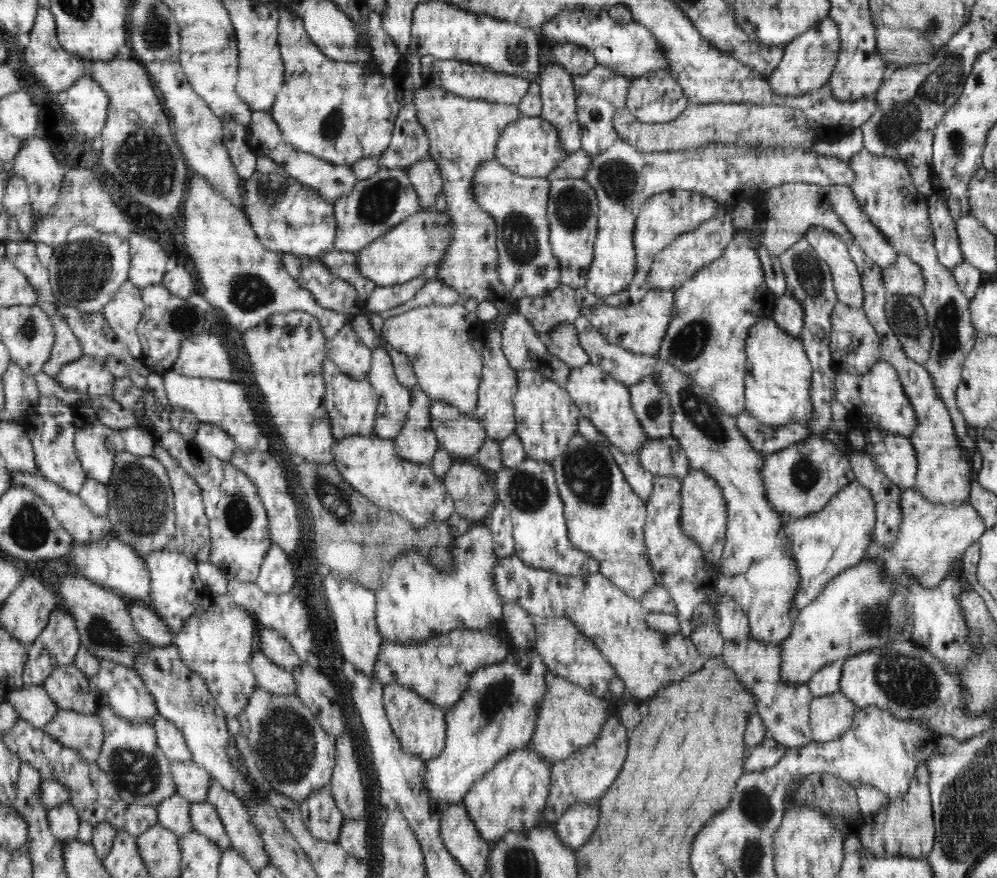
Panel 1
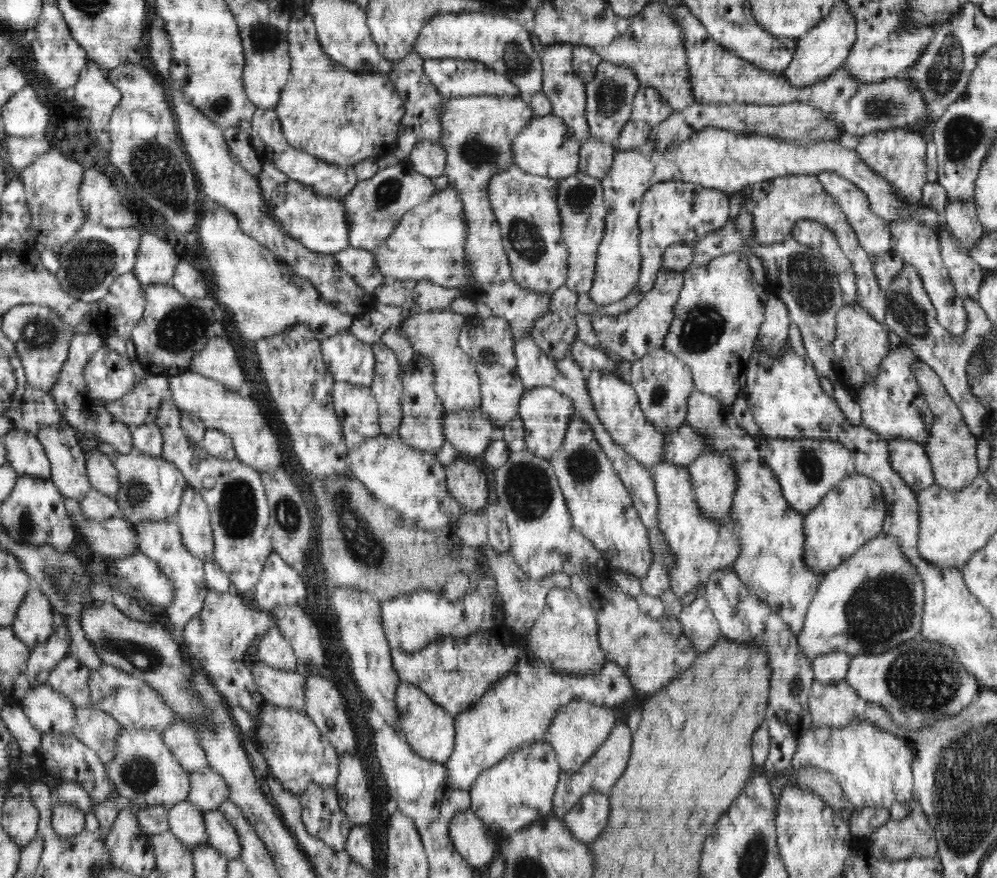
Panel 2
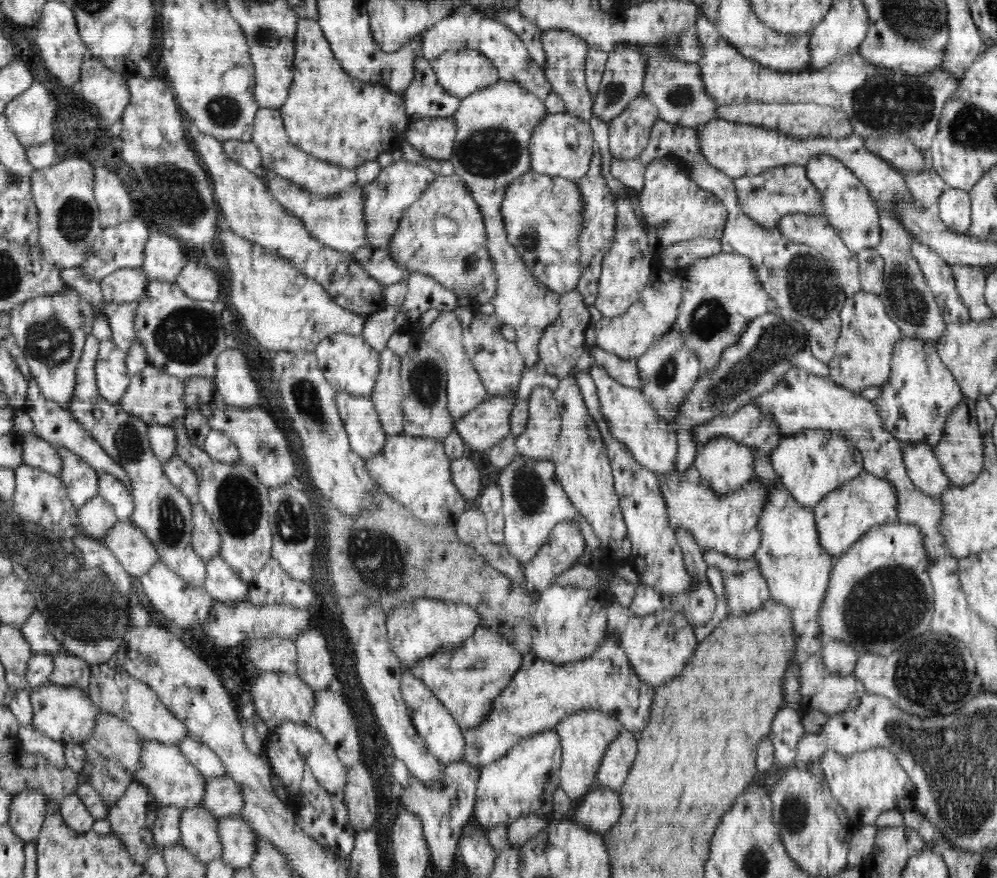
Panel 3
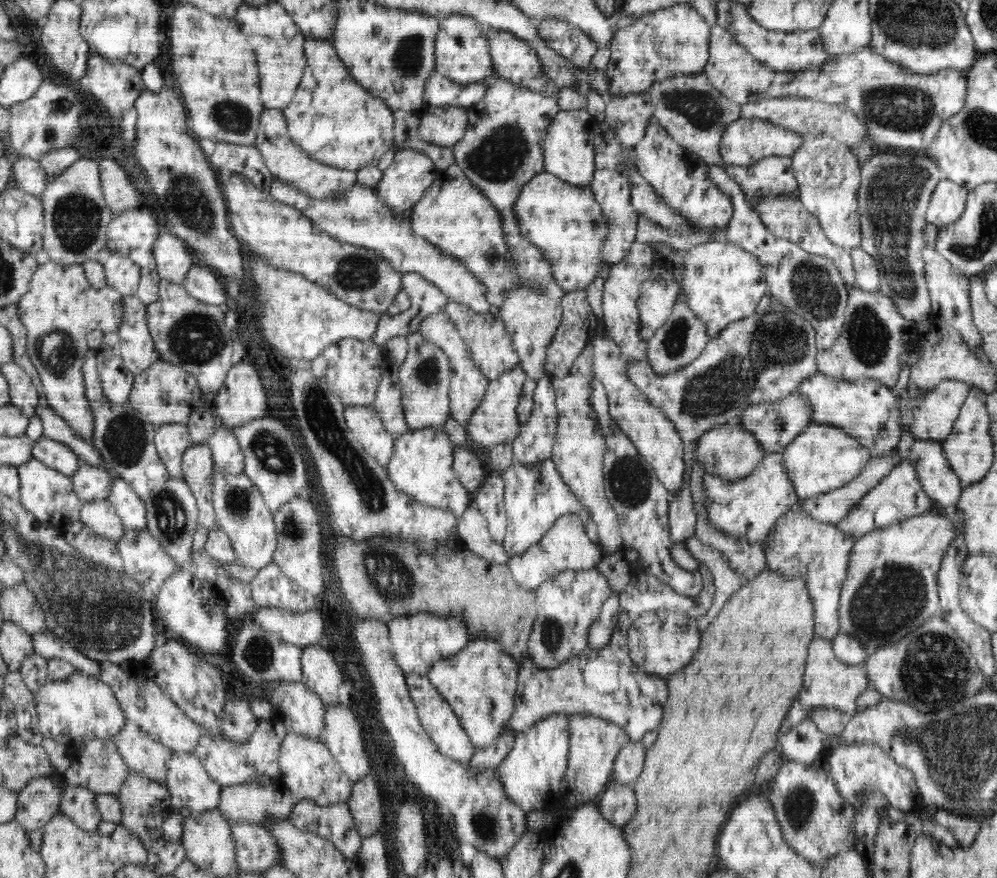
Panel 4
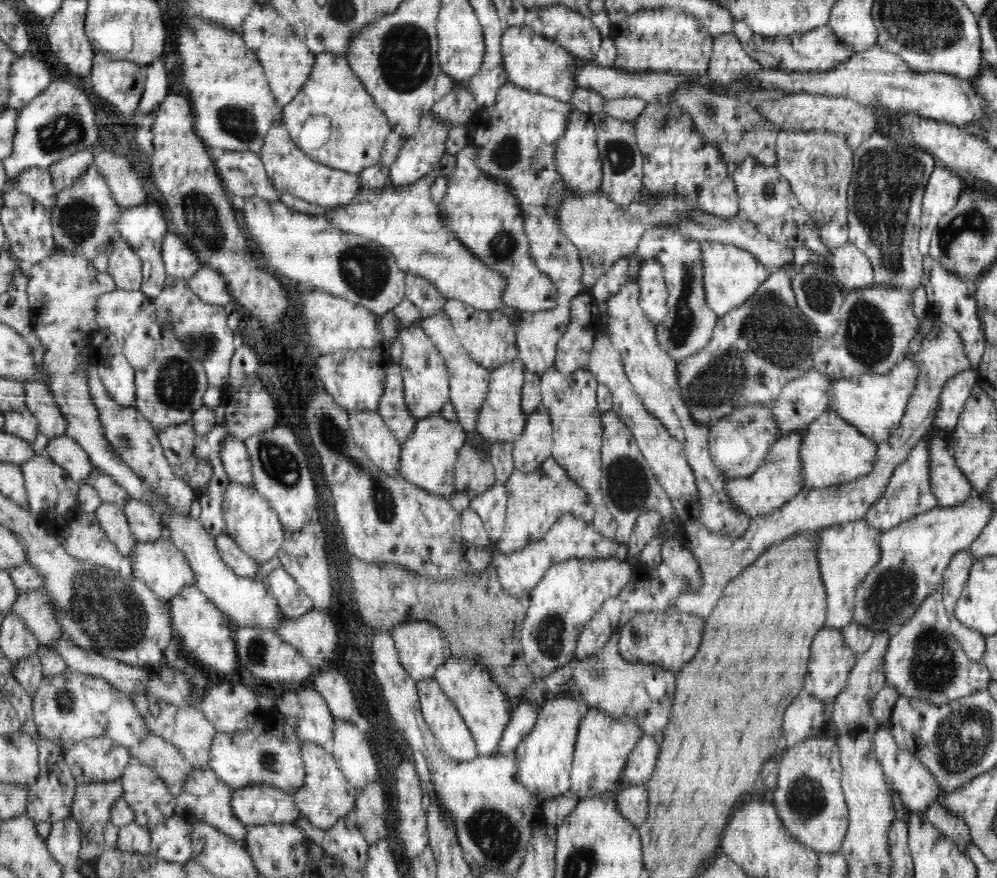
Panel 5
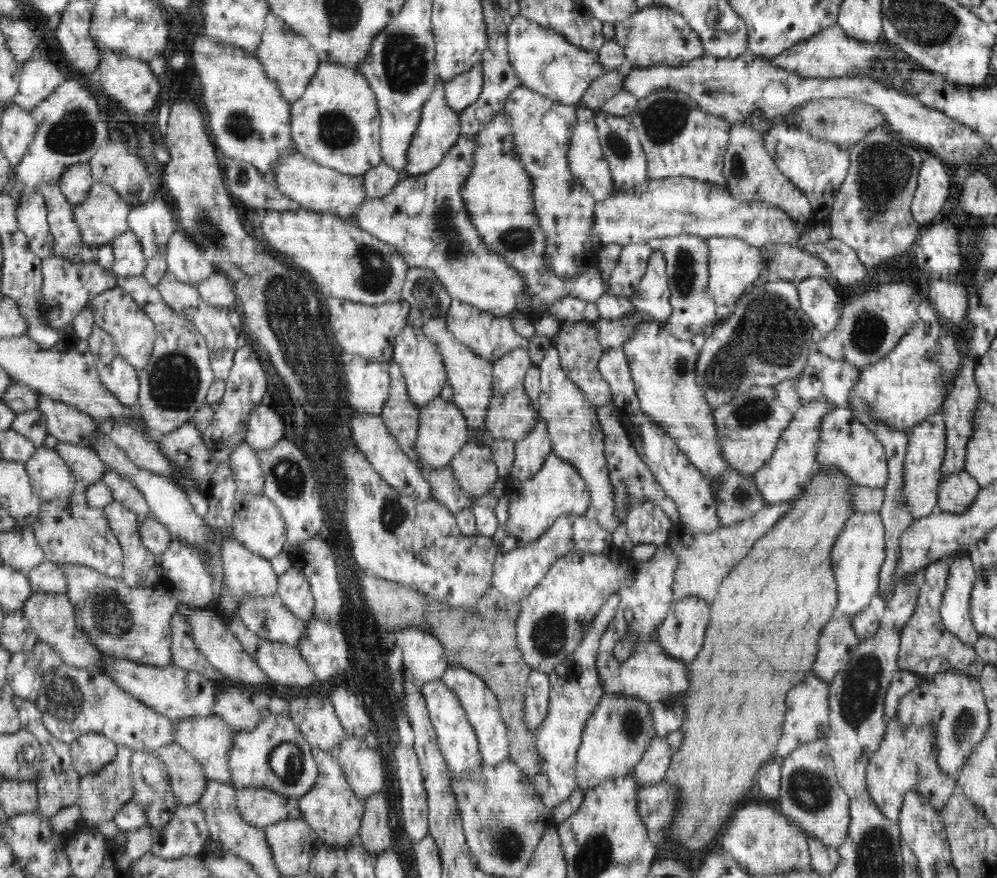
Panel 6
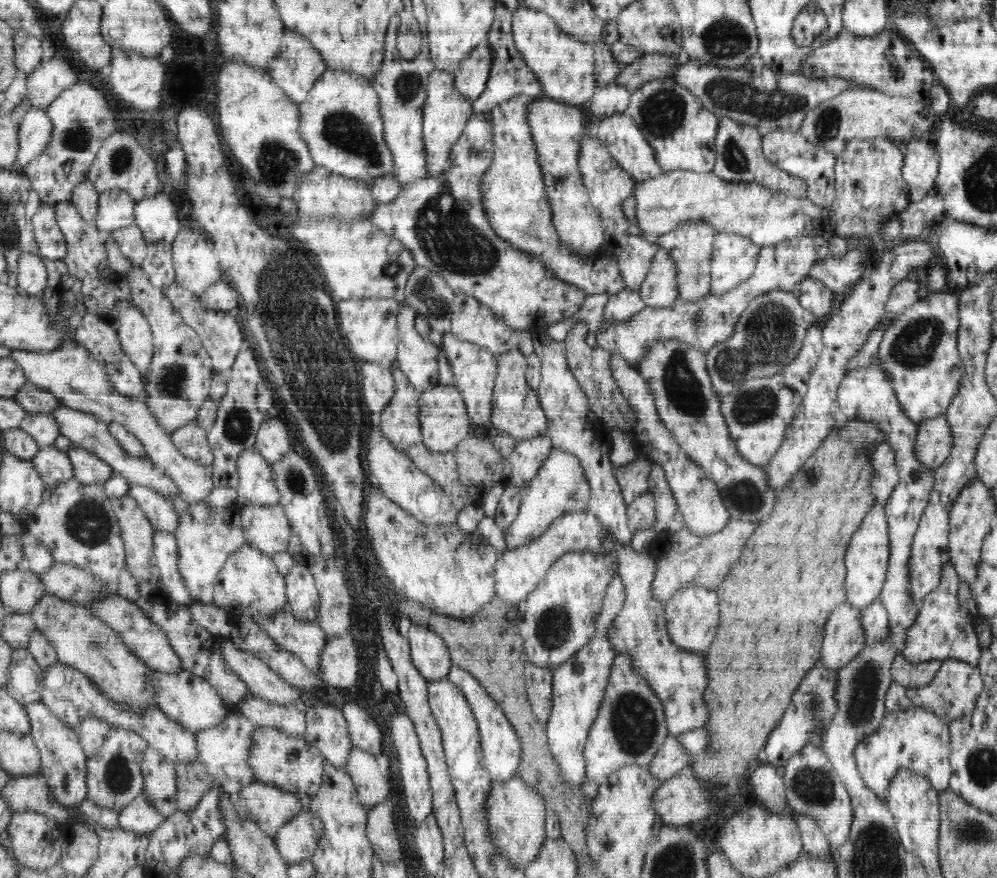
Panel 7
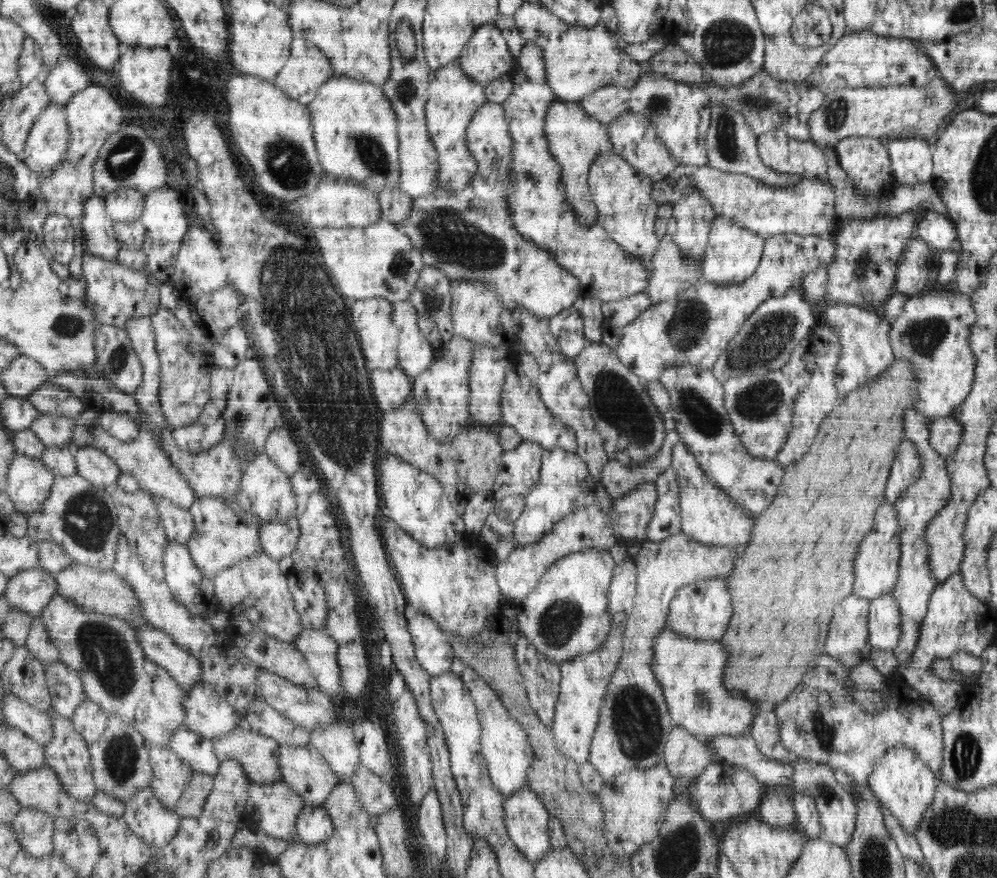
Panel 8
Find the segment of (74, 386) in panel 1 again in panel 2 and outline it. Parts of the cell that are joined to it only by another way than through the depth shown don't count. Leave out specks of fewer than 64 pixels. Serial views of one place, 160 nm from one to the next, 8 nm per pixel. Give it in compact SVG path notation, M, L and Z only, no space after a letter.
M103 345L88 361L84 377L88 383L88 391L92 398L100 402L115 401L135 388L135 375L127 354L118 354L116 350Z

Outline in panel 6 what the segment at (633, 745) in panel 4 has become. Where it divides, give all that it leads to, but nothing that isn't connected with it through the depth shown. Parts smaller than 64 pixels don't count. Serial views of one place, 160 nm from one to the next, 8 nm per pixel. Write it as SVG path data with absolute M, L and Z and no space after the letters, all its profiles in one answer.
M654 737L632 773L641 786L658 785L665 780L674 749L666 737Z

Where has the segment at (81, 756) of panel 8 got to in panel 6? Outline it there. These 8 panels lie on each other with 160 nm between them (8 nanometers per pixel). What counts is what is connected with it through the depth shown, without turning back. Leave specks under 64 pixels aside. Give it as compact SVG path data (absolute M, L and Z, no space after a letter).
M13 697L13 703L19 712L22 728L31 732L42 747L42 768L36 780L40 804L38 812L48 818L54 817L59 811L78 802L81 776L73 763L74 748L72 744L58 740L47 731L36 702Z

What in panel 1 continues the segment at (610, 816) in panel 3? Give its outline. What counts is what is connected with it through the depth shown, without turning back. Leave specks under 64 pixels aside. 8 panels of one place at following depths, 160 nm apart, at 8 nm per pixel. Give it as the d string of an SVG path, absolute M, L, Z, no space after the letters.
M598 801L589 804L576 804L556 822L556 833L564 845L574 850L580 849L590 840L590 837L600 822L600 804Z

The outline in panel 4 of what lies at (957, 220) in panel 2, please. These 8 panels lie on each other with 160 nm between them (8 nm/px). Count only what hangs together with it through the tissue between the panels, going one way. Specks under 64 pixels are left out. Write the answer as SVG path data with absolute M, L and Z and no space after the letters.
M941 177L932 191L932 196L926 210L926 224L935 227L947 226L960 218L964 210L968 190L946 177Z

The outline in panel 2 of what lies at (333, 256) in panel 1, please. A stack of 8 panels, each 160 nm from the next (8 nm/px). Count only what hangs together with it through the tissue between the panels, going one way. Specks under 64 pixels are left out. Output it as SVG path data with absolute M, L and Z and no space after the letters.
M348 247L335 253L334 257L341 268L351 274L352 278L370 294L375 288L389 281L377 267L374 251Z

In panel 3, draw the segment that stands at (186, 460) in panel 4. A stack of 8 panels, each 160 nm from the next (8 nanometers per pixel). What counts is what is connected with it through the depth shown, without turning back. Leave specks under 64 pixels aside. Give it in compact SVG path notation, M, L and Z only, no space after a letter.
M177 455L163 466L166 476L171 483L184 493L184 496L191 500L193 505L200 504L201 500L198 494L199 478L196 471L190 467L186 461L182 461Z

